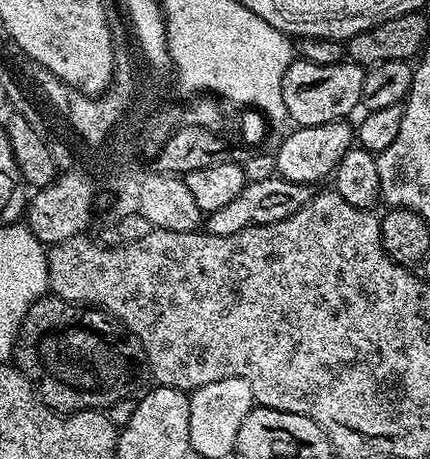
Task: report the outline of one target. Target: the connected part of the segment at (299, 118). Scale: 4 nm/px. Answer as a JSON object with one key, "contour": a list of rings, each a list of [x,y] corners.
{"contour":[[[301,57],[293,58],[282,77],[282,101],[288,110],[288,119],[294,121],[296,127],[313,127],[343,120],[356,106],[361,106],[365,74],[365,68],[351,61],[320,65]]]}

